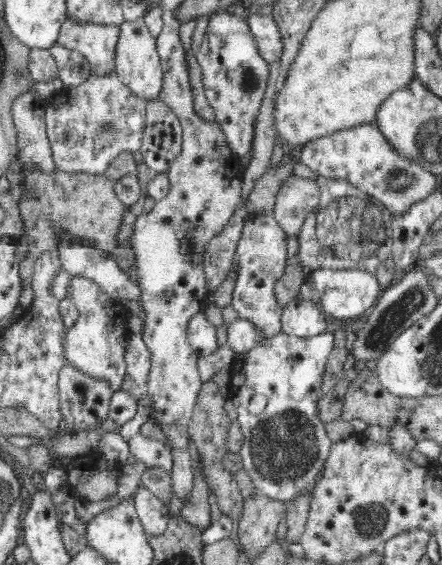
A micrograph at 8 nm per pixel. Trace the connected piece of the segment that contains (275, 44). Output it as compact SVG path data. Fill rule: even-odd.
M249 16L248 24L255 36L262 58L269 64L285 55L285 40L273 16Z

